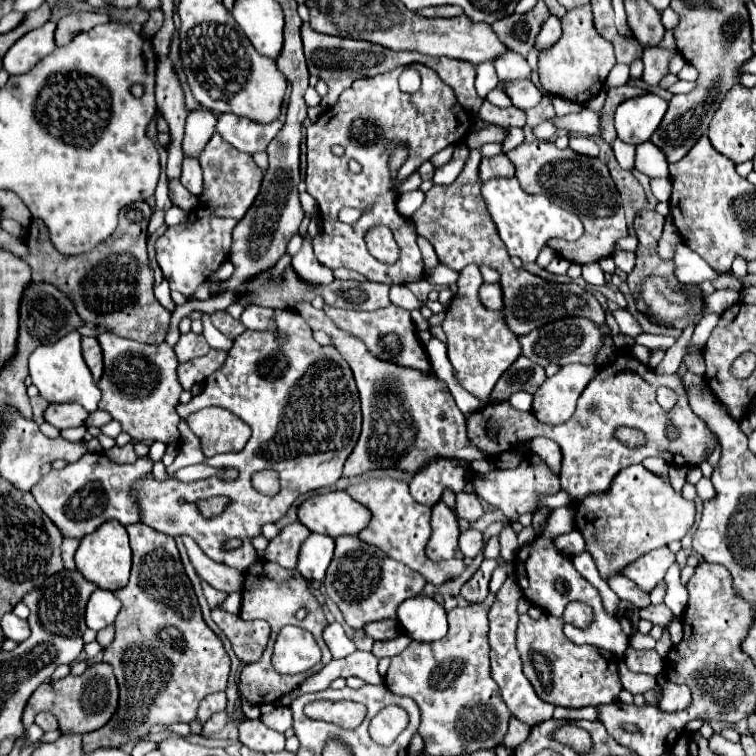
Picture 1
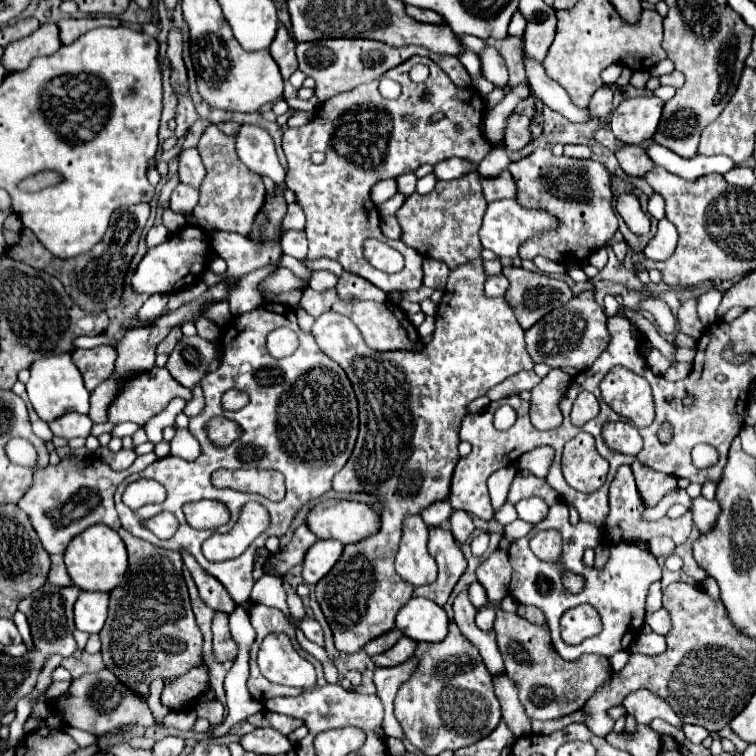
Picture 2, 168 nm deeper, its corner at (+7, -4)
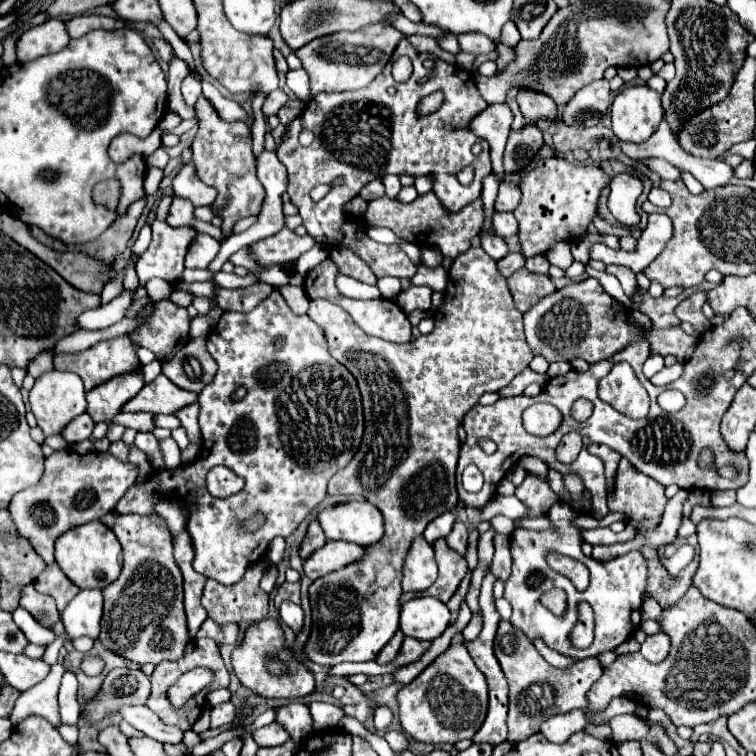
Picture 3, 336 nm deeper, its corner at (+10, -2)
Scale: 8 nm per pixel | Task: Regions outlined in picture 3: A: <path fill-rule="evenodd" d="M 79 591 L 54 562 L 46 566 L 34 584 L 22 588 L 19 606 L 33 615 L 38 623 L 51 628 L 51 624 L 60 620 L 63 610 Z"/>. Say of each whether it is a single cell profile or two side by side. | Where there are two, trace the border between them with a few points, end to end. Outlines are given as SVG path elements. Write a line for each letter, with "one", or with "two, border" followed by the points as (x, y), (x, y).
A: two, border (34, 584), (33, 586), (36, 590), (48, 594), (52, 598), (59, 616)

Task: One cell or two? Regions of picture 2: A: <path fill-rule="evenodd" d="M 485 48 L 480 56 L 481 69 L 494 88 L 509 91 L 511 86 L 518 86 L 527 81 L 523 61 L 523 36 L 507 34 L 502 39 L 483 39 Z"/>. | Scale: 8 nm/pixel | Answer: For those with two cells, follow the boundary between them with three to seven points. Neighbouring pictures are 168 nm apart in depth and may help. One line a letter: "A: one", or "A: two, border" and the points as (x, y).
A: two, border (485, 45), (491, 45), (503, 58), (510, 86)

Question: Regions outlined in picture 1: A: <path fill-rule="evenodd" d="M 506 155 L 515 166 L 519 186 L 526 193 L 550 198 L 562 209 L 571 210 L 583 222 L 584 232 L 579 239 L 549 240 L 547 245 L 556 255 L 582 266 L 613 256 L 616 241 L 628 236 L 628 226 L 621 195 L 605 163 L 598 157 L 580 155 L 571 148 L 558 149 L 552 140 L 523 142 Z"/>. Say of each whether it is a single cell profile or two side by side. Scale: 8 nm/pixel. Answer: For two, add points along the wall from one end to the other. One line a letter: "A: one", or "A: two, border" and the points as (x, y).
A: one

